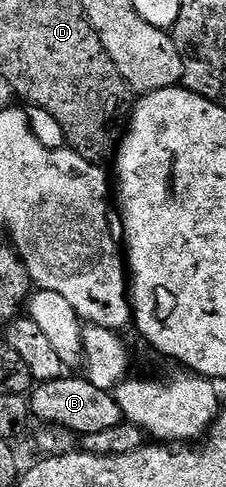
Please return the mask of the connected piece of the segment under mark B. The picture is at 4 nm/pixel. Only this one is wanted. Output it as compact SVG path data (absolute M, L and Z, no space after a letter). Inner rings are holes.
M64 376L57 380L38 383L32 389L29 401L31 404L31 413L38 421L40 418L40 423L50 426L61 426L66 430L70 430L76 436L92 434L93 432L106 432L108 428L117 428L117 424L124 421L123 413L117 404L114 393L109 390L102 390L101 388L93 388L93 384L86 376L79 376L79 378Z

